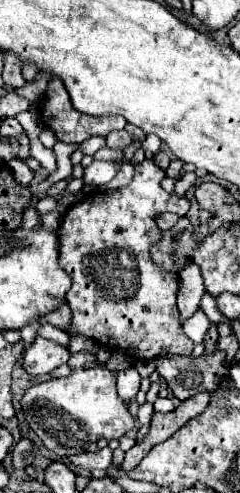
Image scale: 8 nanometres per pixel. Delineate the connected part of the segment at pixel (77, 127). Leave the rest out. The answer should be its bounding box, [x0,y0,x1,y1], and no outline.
[41,77,127,143]

